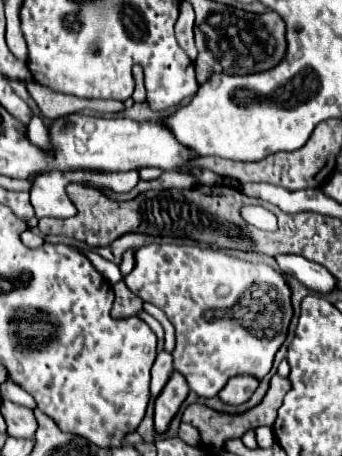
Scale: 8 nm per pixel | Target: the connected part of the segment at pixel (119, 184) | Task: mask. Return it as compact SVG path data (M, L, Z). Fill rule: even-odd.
M129 171L129 173L97 173L93 175L93 183L109 187L117 193L125 193L131 191L137 183L139 183L139 173L137 171Z

